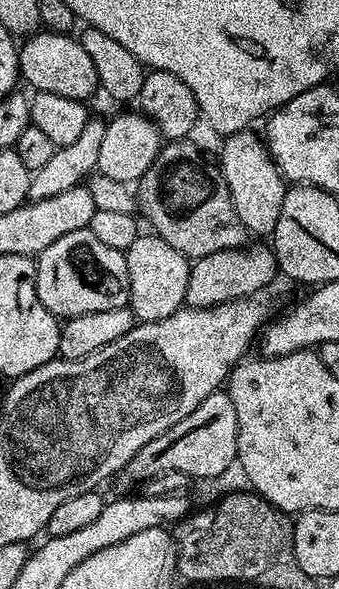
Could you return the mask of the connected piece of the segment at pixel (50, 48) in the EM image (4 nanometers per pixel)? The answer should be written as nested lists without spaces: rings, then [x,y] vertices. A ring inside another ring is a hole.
[[[51,31],[31,33],[21,42],[18,51],[18,71],[23,82],[31,85],[31,90],[52,95],[64,95],[83,103],[99,92],[100,86],[96,67],[88,59],[81,40],[77,36]]]

